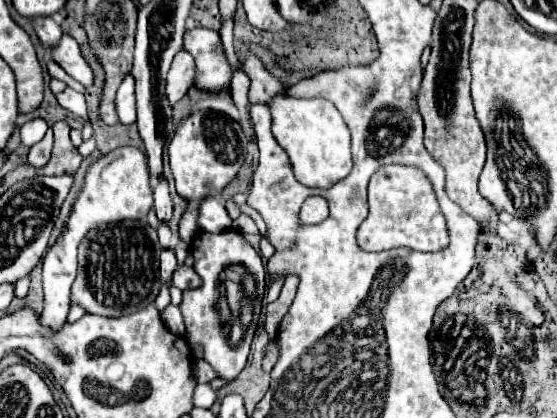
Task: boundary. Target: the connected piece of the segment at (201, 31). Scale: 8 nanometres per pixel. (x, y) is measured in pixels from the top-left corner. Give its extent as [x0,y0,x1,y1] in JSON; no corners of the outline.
[184,27,232,93]

